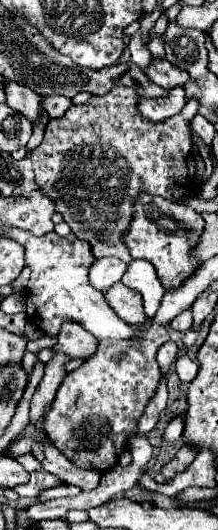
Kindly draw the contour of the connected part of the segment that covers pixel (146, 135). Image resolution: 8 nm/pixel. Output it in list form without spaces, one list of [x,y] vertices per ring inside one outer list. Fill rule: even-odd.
[[[116,85],[106,95],[96,95],[84,105],[72,105],[62,117],[48,121],[44,141],[30,153],[36,185],[56,201],[56,211],[64,215],[64,221],[70,225],[72,233],[92,245],[94,257],[116,255],[126,261],[126,255],[130,253],[120,241],[120,233],[130,221],[132,201],[140,191],[160,195],[176,203],[182,203],[186,195],[194,193],[194,189],[188,189],[188,179],[184,177],[184,157],[192,151],[188,123],[198,109],[200,103],[190,99],[178,115],[154,123],[138,111],[136,91],[132,87]]]

